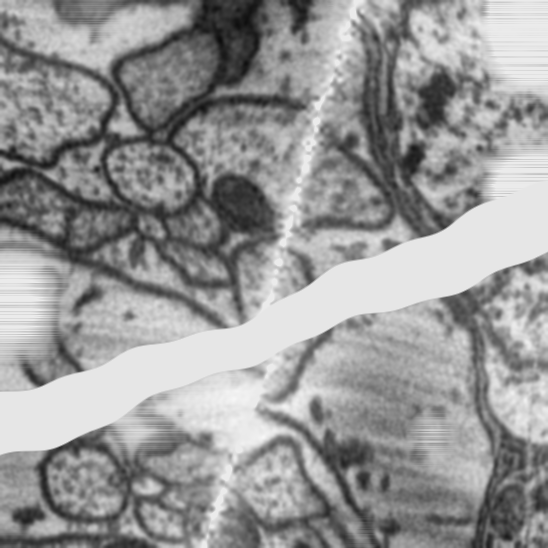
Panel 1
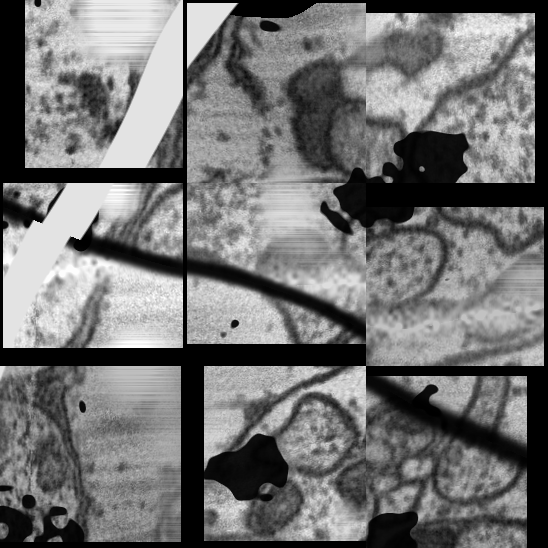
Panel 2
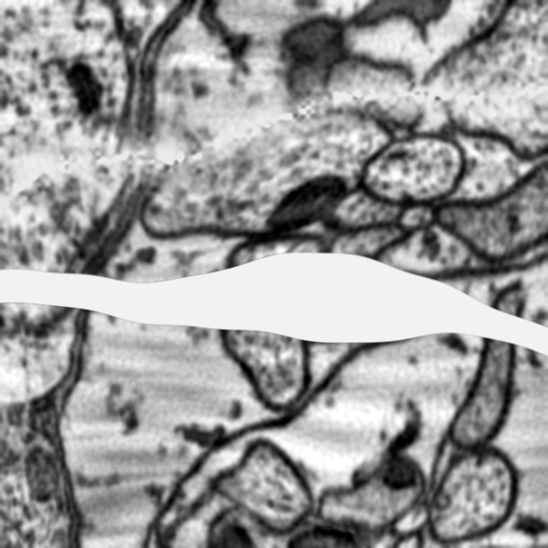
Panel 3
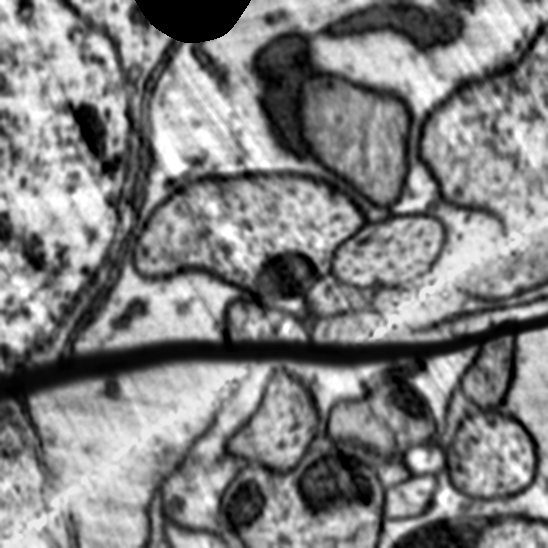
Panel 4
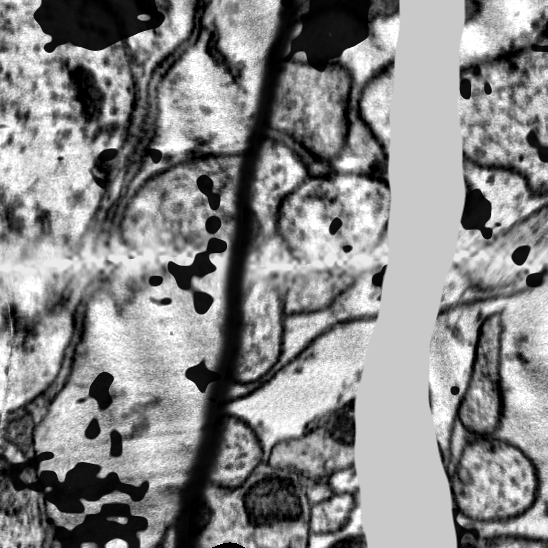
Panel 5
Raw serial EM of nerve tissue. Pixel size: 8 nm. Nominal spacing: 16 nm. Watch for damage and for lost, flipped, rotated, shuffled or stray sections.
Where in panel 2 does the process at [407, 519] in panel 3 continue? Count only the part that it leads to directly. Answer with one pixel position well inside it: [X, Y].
[417, 469]

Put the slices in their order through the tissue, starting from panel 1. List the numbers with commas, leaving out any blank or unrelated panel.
1, 3, 5, 4, 2

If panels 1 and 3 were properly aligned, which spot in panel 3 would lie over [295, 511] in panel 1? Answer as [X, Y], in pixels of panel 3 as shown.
[249, 500]

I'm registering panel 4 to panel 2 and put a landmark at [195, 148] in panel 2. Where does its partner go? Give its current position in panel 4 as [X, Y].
[172, 138]

